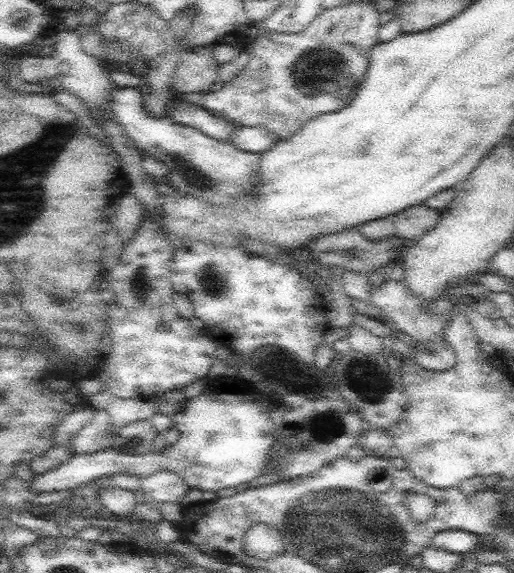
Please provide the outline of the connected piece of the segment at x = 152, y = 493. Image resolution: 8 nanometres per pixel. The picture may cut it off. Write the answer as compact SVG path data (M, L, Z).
M161 471L141 480L139 495L142 498L152 498L156 502L178 504L189 490L188 484L180 476L169 471Z

